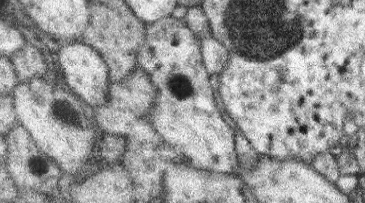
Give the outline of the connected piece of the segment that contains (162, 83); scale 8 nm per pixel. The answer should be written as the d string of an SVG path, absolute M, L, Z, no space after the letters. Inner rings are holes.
M170 16L156 23L147 23L147 27L149 41L145 43L145 48L139 50L140 64L150 72L160 90L158 106L150 114L150 119L157 125L159 132L164 136L164 141L169 141L173 147L185 153L197 168L238 174L242 164L237 150L237 131L227 122L223 110L219 108L215 88L211 84L212 72L205 62L203 39L191 28L185 17Z

